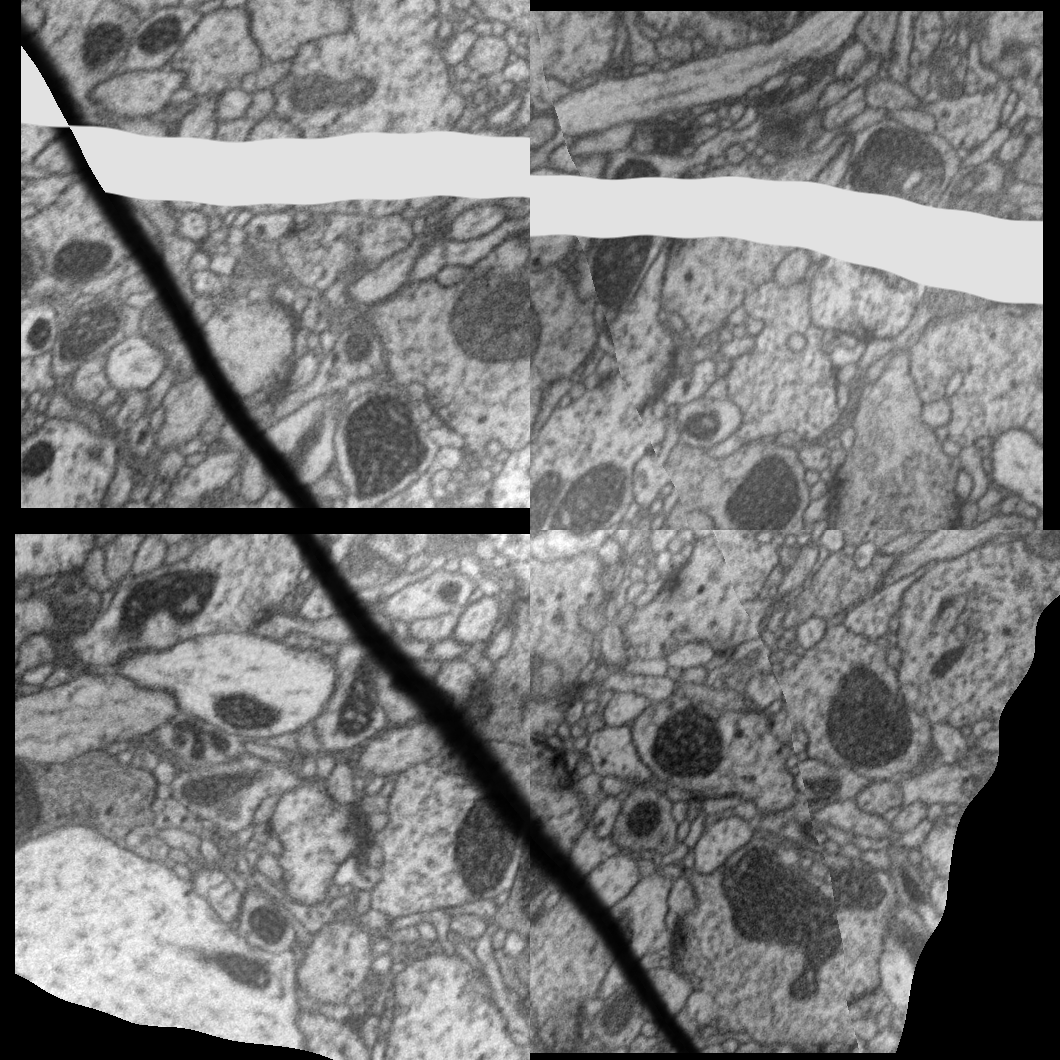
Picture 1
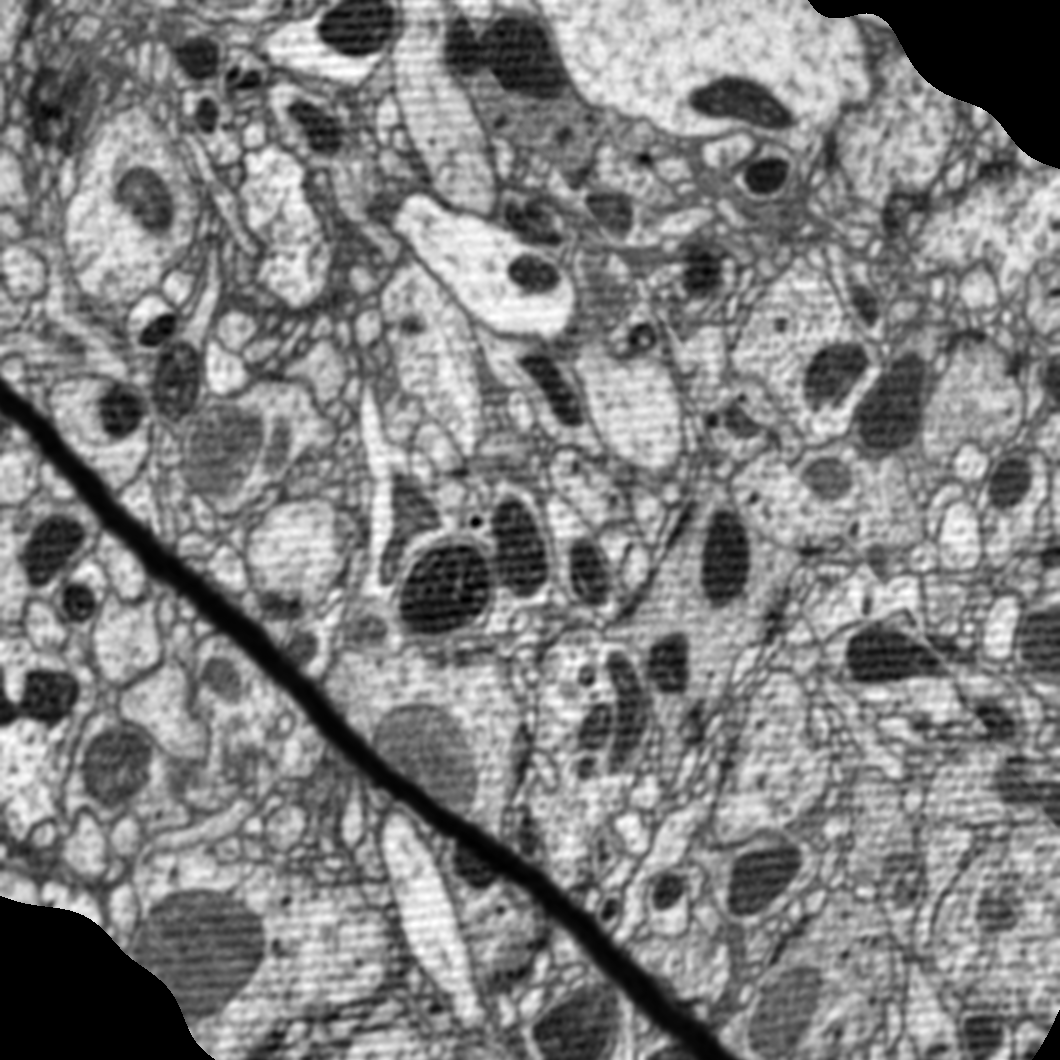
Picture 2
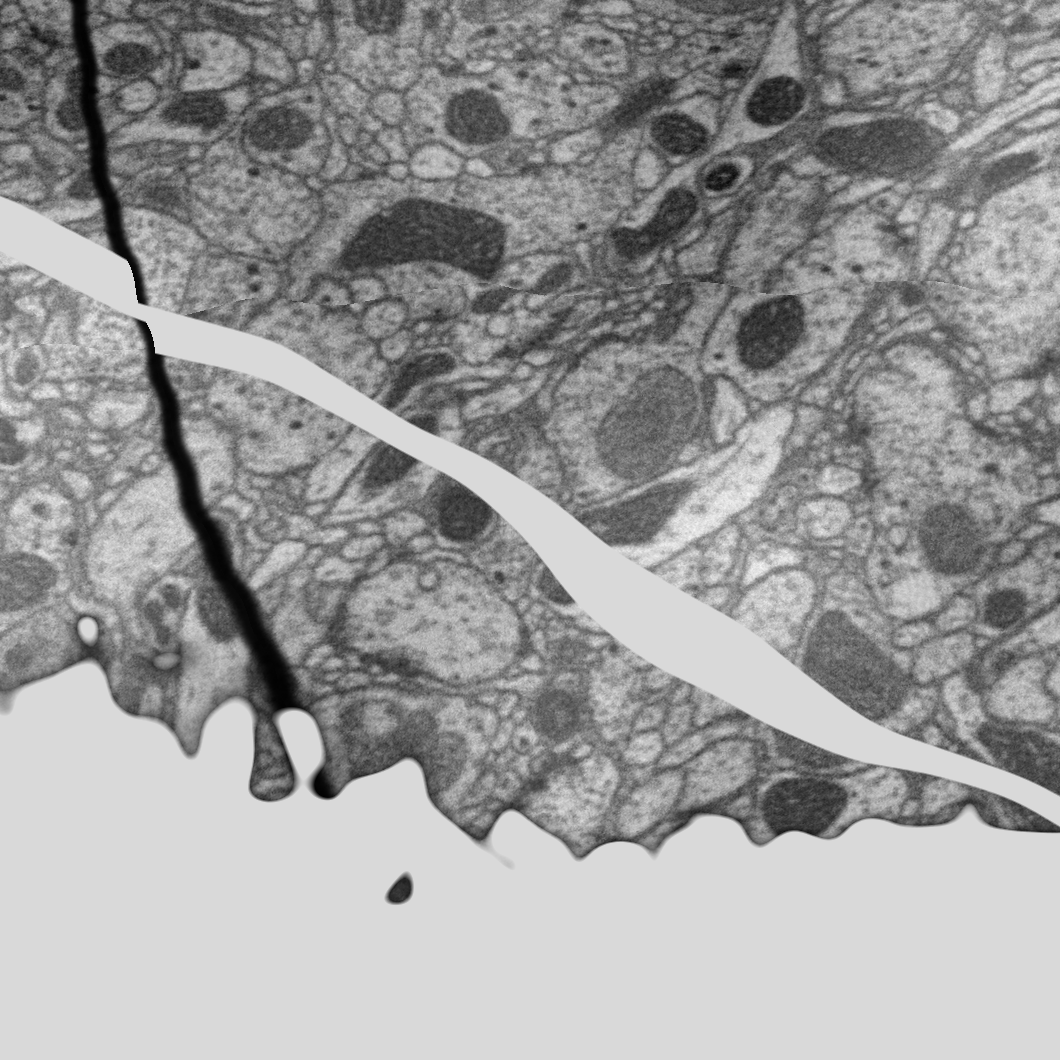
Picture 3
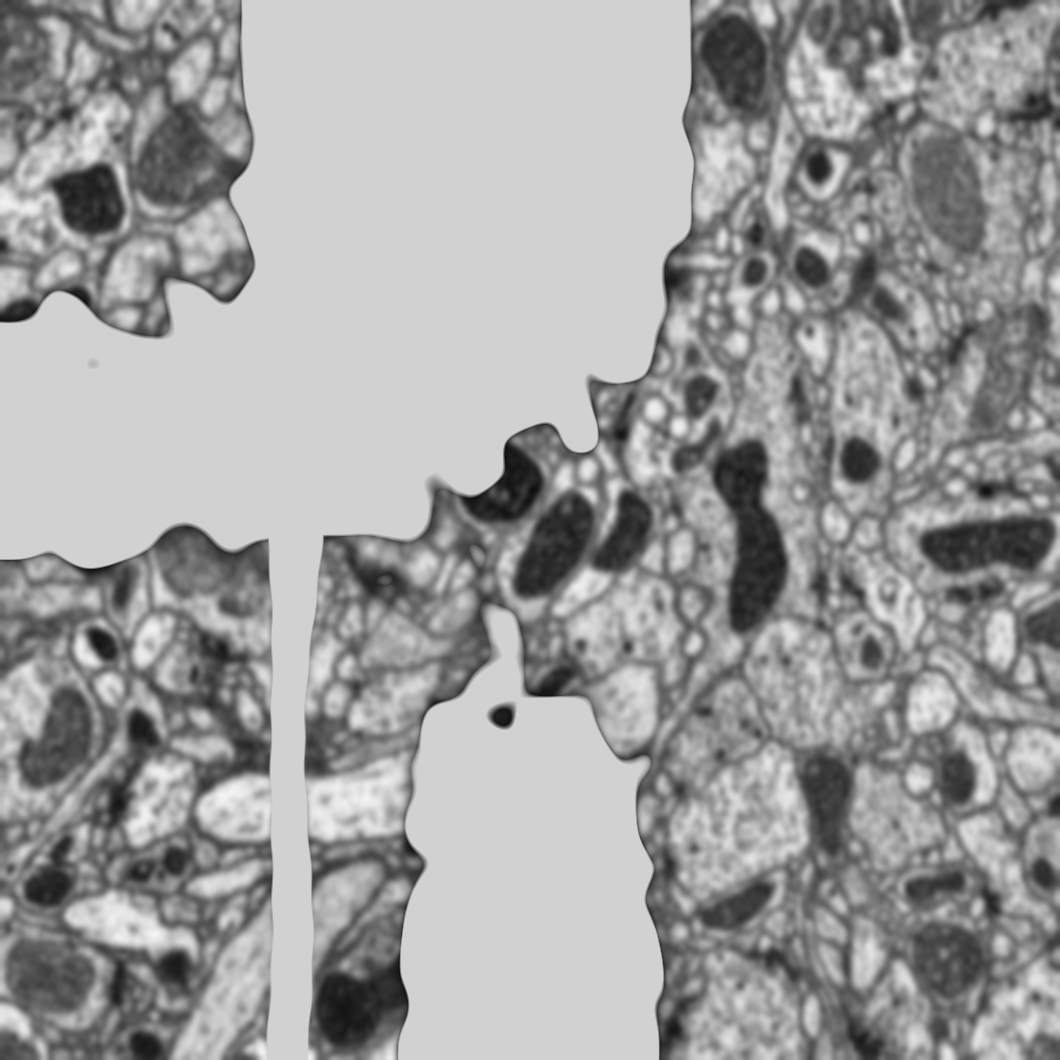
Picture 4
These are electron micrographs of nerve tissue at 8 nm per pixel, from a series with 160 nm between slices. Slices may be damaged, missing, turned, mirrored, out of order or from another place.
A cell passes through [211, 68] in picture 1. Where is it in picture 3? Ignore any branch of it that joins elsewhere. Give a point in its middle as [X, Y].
[725, 767]

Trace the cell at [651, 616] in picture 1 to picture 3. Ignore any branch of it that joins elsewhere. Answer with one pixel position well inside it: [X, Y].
[528, 98]

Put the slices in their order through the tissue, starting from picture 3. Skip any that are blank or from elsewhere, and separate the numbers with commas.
3, 4, 2, 1

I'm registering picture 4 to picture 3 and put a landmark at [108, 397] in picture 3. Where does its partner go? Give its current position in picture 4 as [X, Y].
[663, 845]

